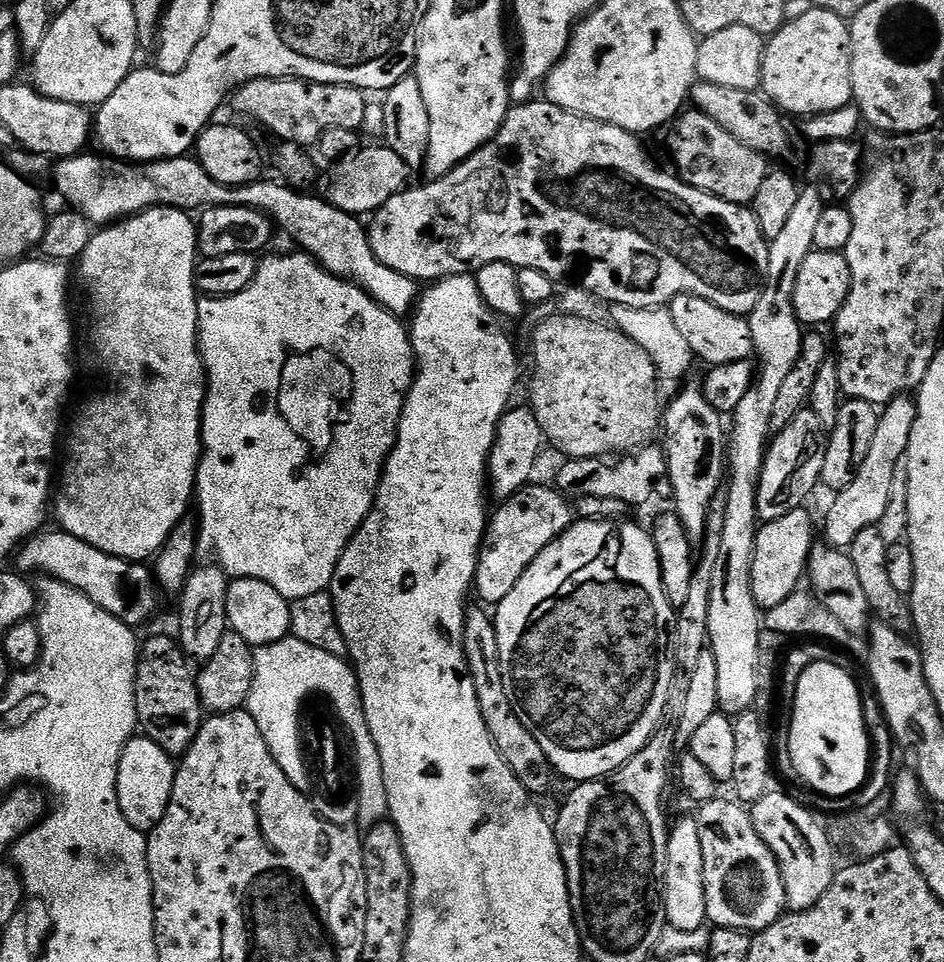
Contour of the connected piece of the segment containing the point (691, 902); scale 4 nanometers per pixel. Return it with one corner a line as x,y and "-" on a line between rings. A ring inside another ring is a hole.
695,818
680,820
671,825
666,850
666,866
662,873
664,893
664,919
674,930
698,930
704,928
706,914
706,886
702,866
702,838
698,838
698,822

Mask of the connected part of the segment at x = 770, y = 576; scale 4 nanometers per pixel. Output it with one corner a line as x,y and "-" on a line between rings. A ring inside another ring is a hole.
807,507
790,510
790,514
761,523
757,527
750,570
750,590
757,608
767,610
778,606
801,587
808,571
808,555
812,553
814,543
812,516
808,511

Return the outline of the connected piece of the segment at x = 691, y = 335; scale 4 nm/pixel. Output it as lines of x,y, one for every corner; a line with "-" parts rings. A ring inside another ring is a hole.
690,294
676,296
672,303
667,305
667,309
674,318
679,332
686,338
697,361
705,360
705,365
715,366
753,359
750,326
745,317
735,316
732,312
714,306
714,302
706,298
698,298

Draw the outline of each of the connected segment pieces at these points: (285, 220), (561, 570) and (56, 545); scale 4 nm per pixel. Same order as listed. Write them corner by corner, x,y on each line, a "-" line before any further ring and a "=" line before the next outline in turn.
81,154
61,159
56,168
56,188
64,195
64,200
69,209
81,212
94,226
107,226
135,216
137,212
144,212
148,208
183,208
185,210
203,210
206,208
253,208
269,217
277,229
280,228
293,240
297,249
308,253
312,259
317,260
329,272
357,284
375,304
380,304
385,310
397,318
404,318
413,311
418,299
417,281
411,280
406,274
398,274
398,270
390,270
390,266
382,266
378,258
374,258
374,250
368,241
368,230
359,215
353,214
340,207
339,203
328,200
319,200
316,196
307,196
304,190
288,187
283,182
275,179
261,178
252,184
243,184
237,188
226,186
222,182
214,182
210,174
201,166
199,160
191,155
171,156
168,160
149,160
147,162
125,162
123,160
88,156
=
577,519
558,539
550,542
550,546
546,546
546,550
542,550
534,562
530,562
526,574
518,578
518,586
514,586
514,590
510,590
510,594
506,594
506,598
502,598
502,602
494,608
502,682
514,706
514,714
518,714
518,718
522,718
522,726
526,726
526,730
538,738
538,746
542,746
553,769
571,782
601,780
611,772
617,772
627,760
638,754
638,750
642,750
642,746
646,746
646,742
650,742
654,730
660,724
662,710
666,706
666,694
670,694
670,678
674,678
676,669
672,657
672,634
677,609
669,604
664,593
658,550
652,541
651,531
647,527
639,528
628,519
=
39,531
20,545
14,556
14,568
17,573
40,572
36,574
62,582
86,594
86,598
90,598
94,606
106,610
106,614
118,618
118,622
133,630
139,629
139,624
146,623
155,614
156,607
160,604
161,593
158,591
153,569
147,563
106,554
90,546
90,542
74,538
74,534
69,532
48,531

